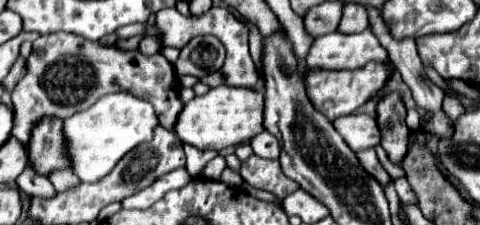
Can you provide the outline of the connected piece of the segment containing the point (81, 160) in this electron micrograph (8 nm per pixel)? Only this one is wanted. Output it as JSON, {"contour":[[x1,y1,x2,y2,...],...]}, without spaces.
{"contour":[[113,93,101,97,93,107,79,111,63,121,65,155,69,159,71,171,87,183,103,179,125,153,143,141,151,141,155,125,159,123,151,103,131,97,129,93]]}

